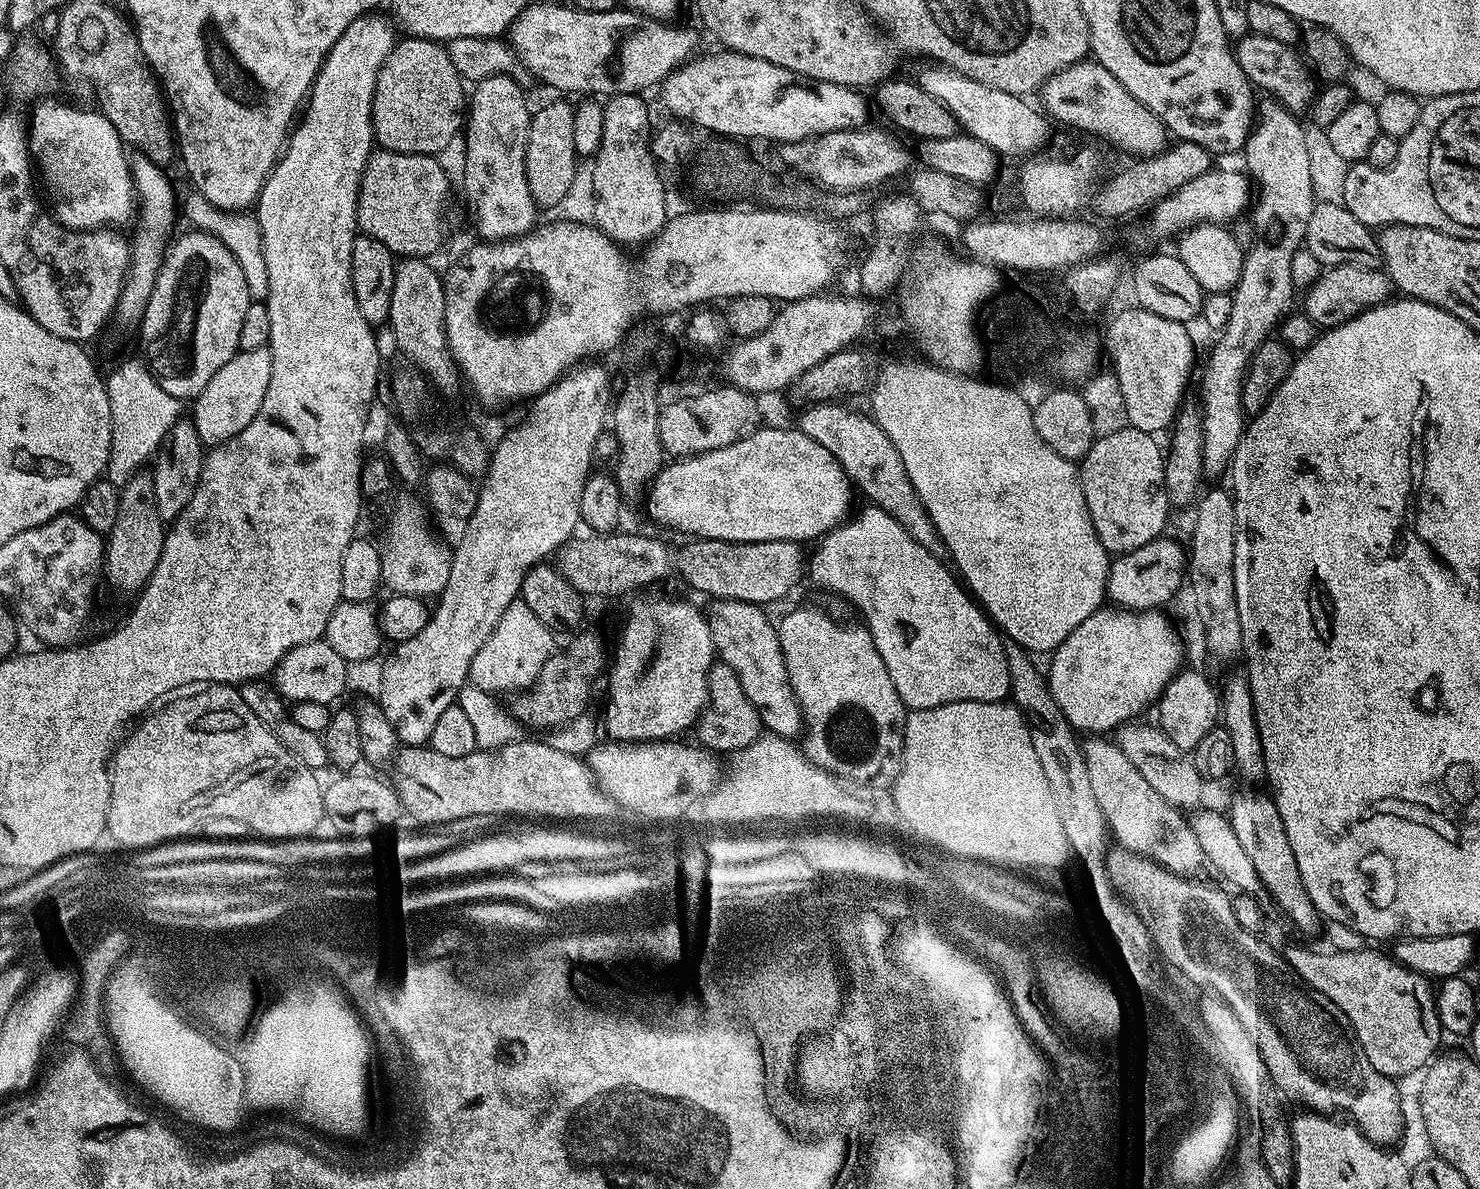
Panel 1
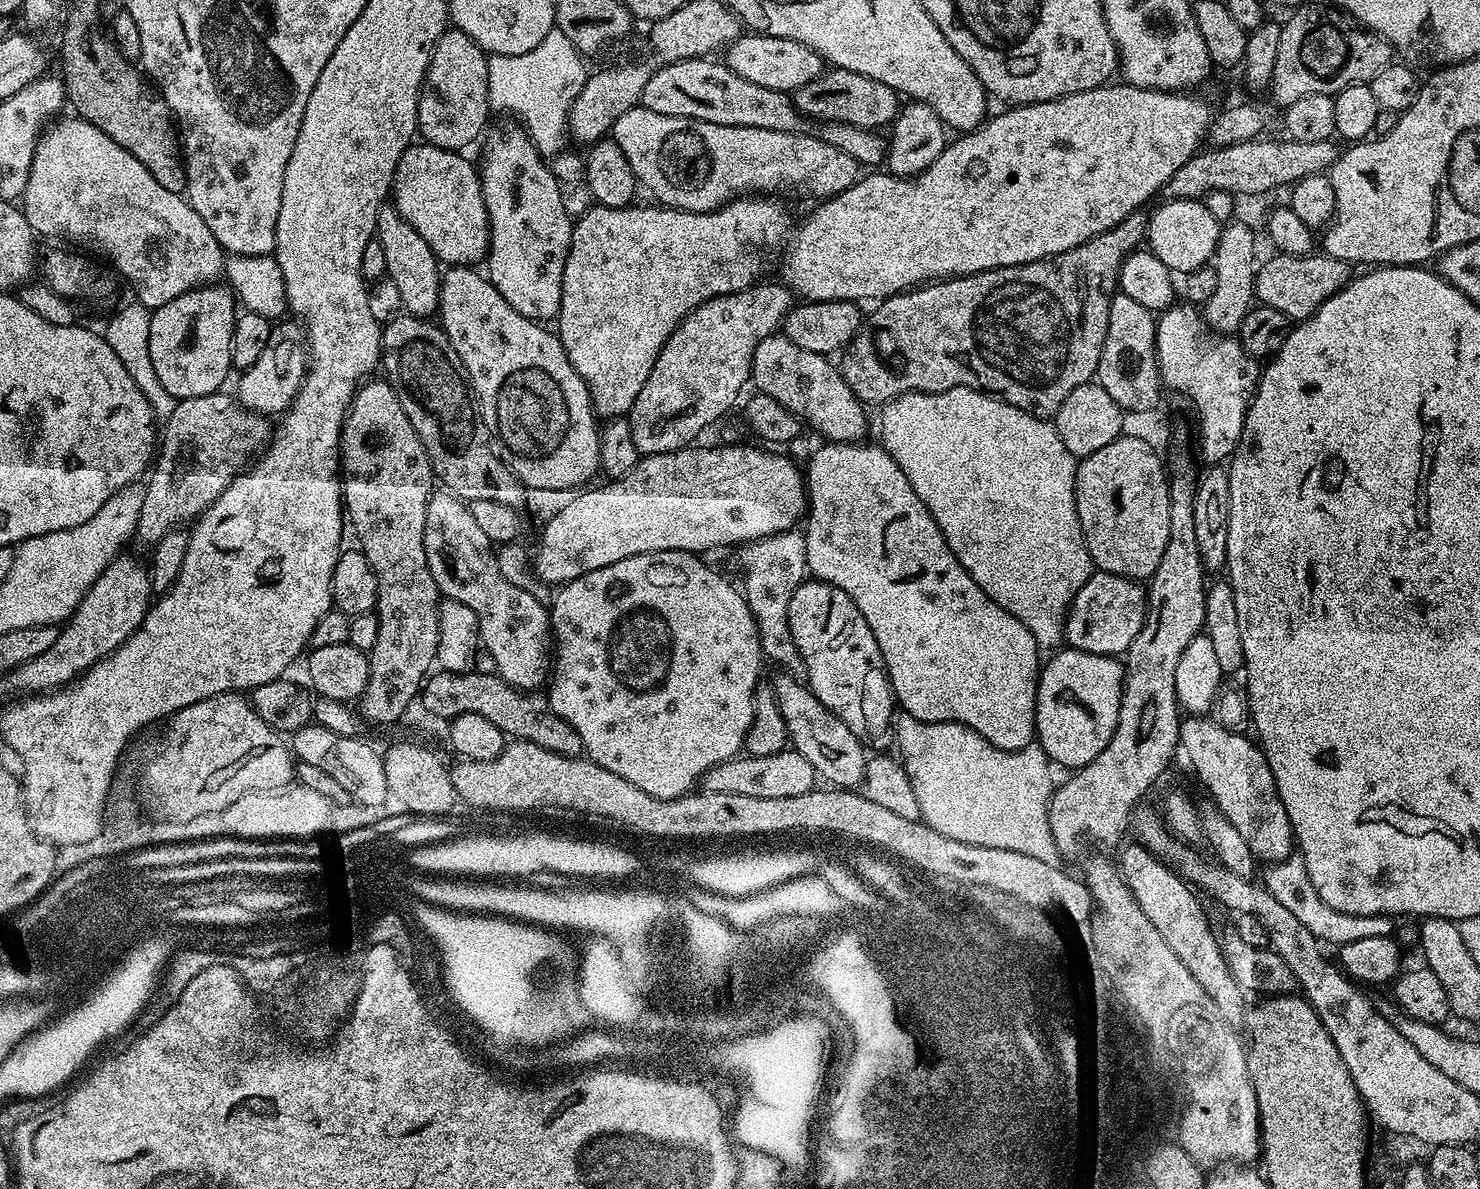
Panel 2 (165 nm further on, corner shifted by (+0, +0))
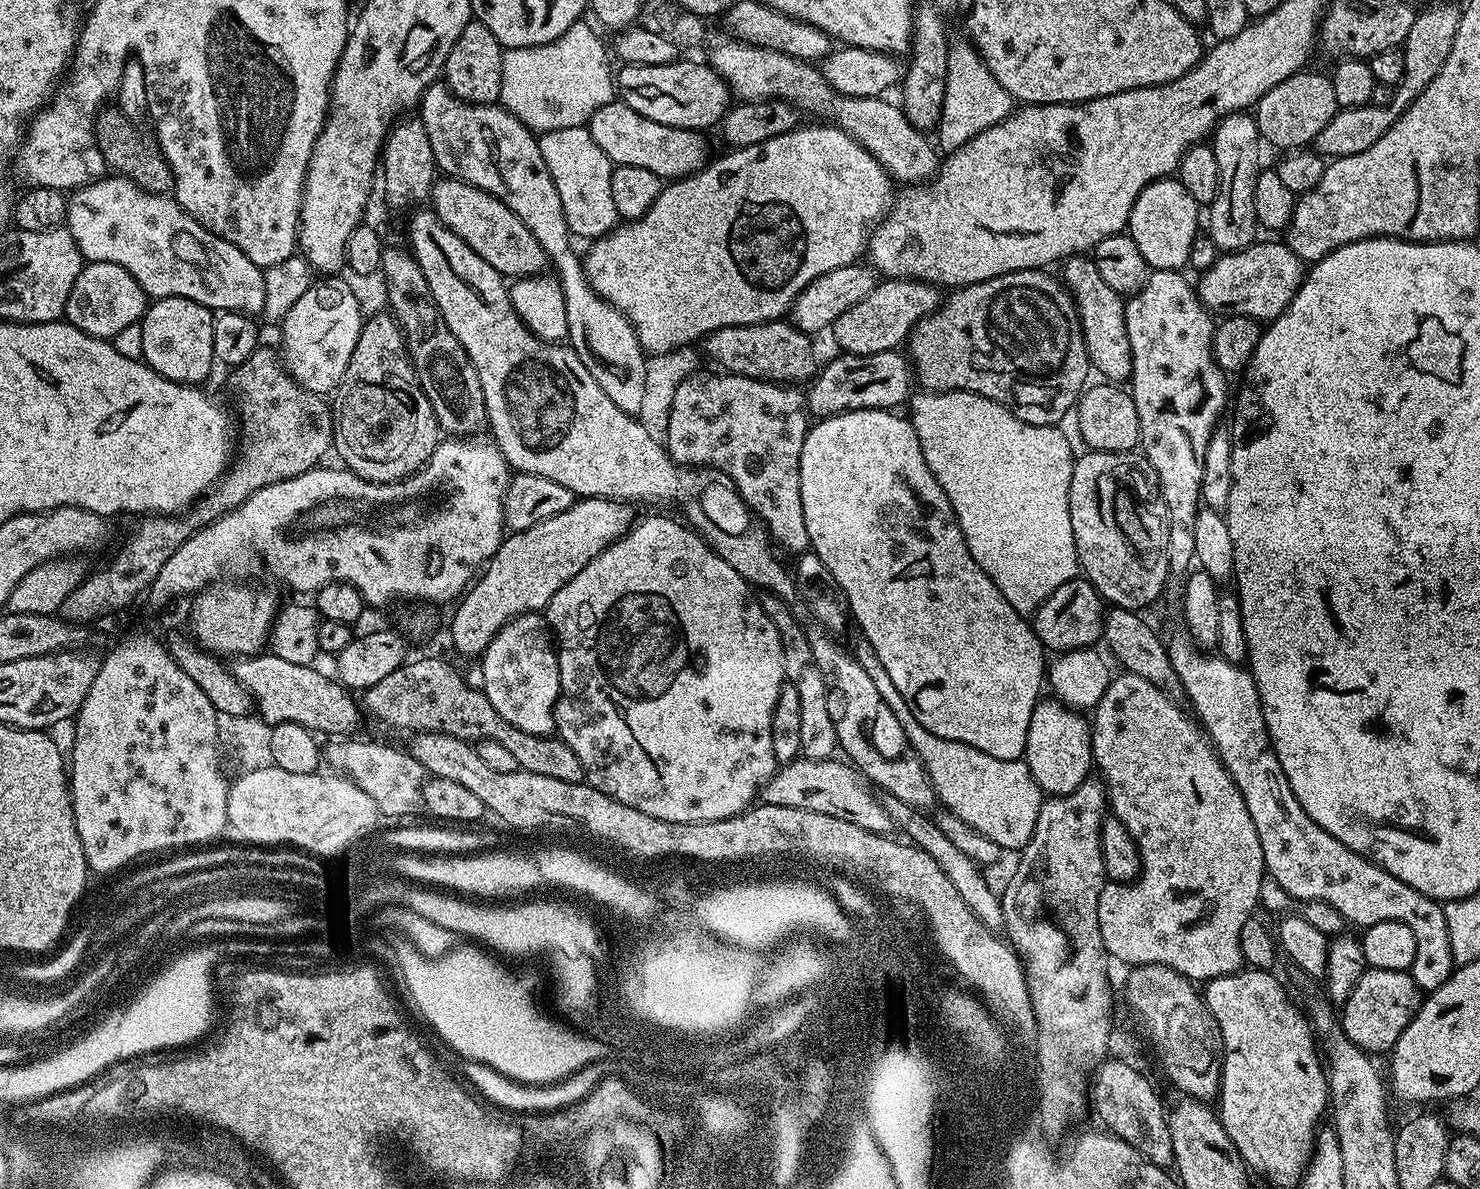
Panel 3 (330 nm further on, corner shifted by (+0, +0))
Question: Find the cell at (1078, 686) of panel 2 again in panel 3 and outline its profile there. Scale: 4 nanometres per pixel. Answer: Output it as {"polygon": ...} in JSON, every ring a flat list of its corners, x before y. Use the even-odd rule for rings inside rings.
{"polygon":[[1056,698,1049,699,1041,699,1034,714,1030,714,1030,730,1026,734,1026,746,1022,759,1028,765,1034,782,1038,782,1041,793,1048,796,1065,796,1076,789,1082,781,1089,779,1091,772,1088,771,1093,771,1092,729,1089,721,1079,711,1069,708]]}

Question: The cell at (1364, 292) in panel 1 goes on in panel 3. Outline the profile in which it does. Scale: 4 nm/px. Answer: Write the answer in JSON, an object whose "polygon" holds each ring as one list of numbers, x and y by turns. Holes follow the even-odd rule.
{"polygon":[[1256,242,1239,252,1221,254,1214,266,1199,273,1198,295,1204,307,1213,314,1249,316,1251,320,1271,322,1288,309,1305,275,1305,261,1300,260,1287,243]]}

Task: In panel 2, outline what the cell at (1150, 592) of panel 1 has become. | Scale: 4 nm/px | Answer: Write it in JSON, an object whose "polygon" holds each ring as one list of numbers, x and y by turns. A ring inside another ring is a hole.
{"polygon":[[1093,571,1092,577,1074,594,1072,605,1064,616,1064,640,1067,647,1090,654,1119,657,1138,638,1148,610,1148,597,1143,583,1127,580,1109,572]]}

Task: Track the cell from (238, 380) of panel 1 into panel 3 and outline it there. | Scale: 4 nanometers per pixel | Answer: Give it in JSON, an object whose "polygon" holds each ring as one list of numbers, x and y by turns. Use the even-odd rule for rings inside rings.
{"polygon":[[332,274,313,282,306,294,290,306,290,314,286,314,279,329,278,352,284,369,311,392,332,394,340,387,366,319,365,313,360,313,360,300,355,290,340,278]]}

